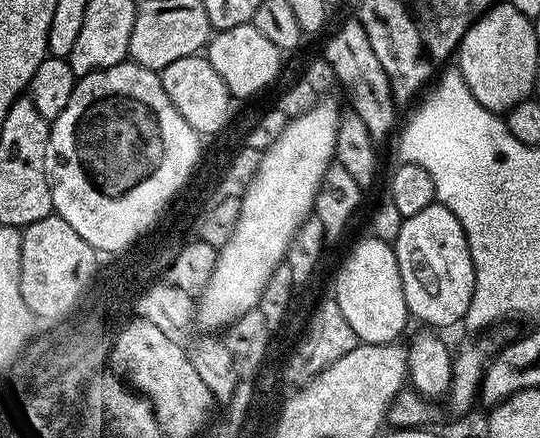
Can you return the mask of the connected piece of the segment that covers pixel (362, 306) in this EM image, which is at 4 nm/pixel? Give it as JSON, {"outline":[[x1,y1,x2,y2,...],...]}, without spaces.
{"outline":[[367,238,345,257,336,275,334,298,360,343,394,343,401,338,404,326,410,323,396,253,393,244]]}

